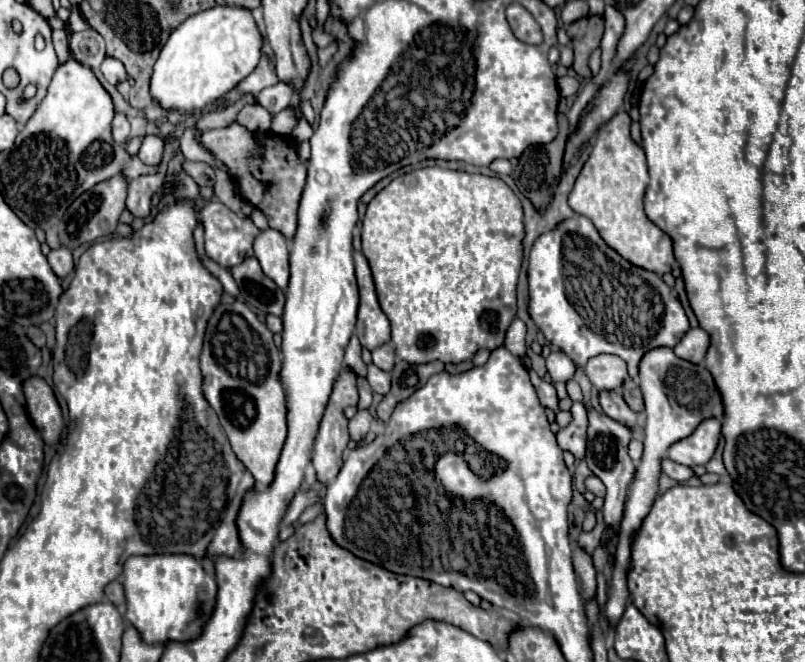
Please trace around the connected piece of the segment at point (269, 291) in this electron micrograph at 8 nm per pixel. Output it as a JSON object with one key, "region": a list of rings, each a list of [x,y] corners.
{"region":[[[248,257],[240,265],[230,267],[230,273],[240,289],[240,297],[244,299],[246,305],[256,307],[258,311],[272,313],[272,315],[282,315],[284,311],[284,301],[286,295],[282,289],[270,281],[262,269],[256,257]]]}

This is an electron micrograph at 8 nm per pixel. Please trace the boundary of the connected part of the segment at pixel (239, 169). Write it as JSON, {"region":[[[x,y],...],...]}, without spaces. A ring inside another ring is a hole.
{"region":[[[234,121],[228,127],[204,131],[200,143],[230,167],[238,181],[236,187],[240,195],[268,217],[272,229],[278,229],[290,241],[296,233],[296,213],[307,177],[307,161],[301,161],[296,155],[294,141],[290,137],[274,137],[268,133],[254,135]],[[252,153],[256,155],[254,159],[250,157]]]}

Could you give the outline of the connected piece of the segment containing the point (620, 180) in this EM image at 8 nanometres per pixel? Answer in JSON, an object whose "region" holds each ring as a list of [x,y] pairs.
{"region":[[[620,111],[598,129],[596,145],[592,147],[592,153],[574,183],[568,203],[578,215],[588,217],[600,237],[624,259],[636,267],[664,275],[670,273],[674,263],[672,239],[644,213],[642,199],[648,185],[648,167],[644,151],[630,137],[630,123],[630,115]]]}

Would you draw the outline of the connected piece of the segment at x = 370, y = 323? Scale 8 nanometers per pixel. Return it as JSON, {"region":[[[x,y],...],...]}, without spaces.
{"region":[[[358,251],[354,253],[354,265],[356,265],[356,281],[358,281],[359,291],[355,334],[362,343],[362,347],[372,351],[390,341],[390,321],[378,305],[368,261]]]}

